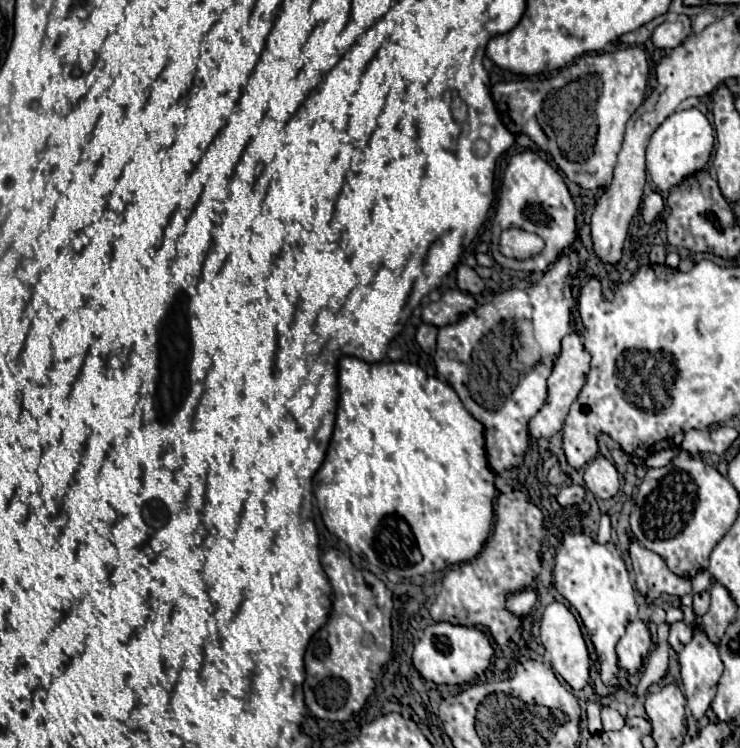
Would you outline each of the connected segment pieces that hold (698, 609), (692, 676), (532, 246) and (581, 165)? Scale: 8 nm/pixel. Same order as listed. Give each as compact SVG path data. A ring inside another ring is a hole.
M697 592L693 594L693 612L697 618L709 612L709 592Z
M693 630L691 642L685 644L683 652L679 654L679 664L687 710L695 718L701 718L709 708L717 690L717 682L723 674L723 662L719 658L717 644L709 640L705 630Z
M517 228L505 230L501 234L501 254L509 256L509 258L527 256L527 252L523 254L523 250L543 250L543 240L539 236L521 232Z
M627 46L621 50L613 50L613 52L605 52L605 54L583 54L579 56L573 64L561 68L557 74L547 76L543 80L539 78L521 78L521 80L513 80L513 82L499 82L491 88L493 100L497 104L499 116L503 120L503 124L513 132L513 134L521 134L525 132L541 150L549 152L553 156L553 160L557 162L557 166L565 172L565 176L573 182L577 182L581 188L599 188L599 186L607 186L611 176L613 176L613 168L617 162L617 152L621 150L621 140L623 140L623 132L625 132L625 124L631 118L631 114L641 106L643 102L643 94L645 94L645 86L647 86L647 76L649 76L649 66L647 66L647 56L639 46Z

